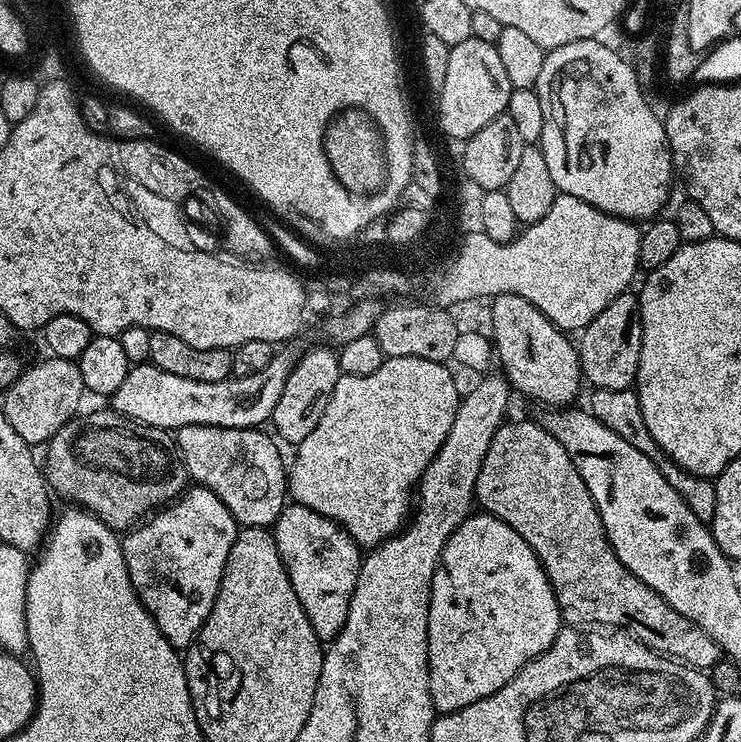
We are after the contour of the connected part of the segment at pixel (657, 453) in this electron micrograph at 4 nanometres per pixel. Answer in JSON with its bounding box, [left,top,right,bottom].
[586,388,716,522]

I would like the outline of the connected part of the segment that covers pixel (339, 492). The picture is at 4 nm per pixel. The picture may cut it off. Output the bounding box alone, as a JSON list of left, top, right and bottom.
[286,356,461,550]

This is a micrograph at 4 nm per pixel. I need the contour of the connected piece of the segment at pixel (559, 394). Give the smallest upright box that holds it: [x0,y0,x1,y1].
[490,294,582,408]

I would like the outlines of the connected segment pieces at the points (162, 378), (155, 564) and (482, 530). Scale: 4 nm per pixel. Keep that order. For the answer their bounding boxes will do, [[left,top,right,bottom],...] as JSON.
[[110,346,298,430],[123,486,237,649],[428,510,561,714]]

